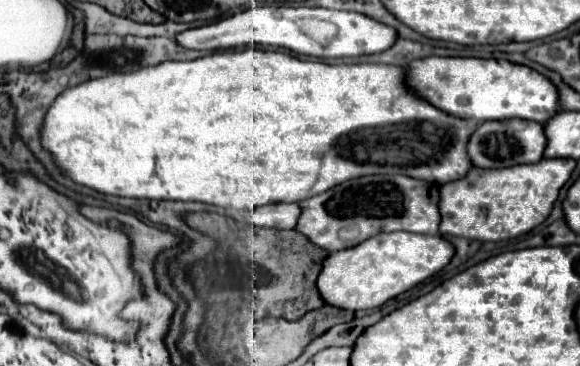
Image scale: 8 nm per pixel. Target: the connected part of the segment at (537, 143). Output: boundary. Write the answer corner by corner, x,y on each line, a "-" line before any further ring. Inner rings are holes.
521,118
501,120
501,122
483,122
475,130
475,134
469,140
469,156
471,162
479,168
505,168
505,166
517,166
517,164
533,164
543,158
547,146
543,124
529,122

